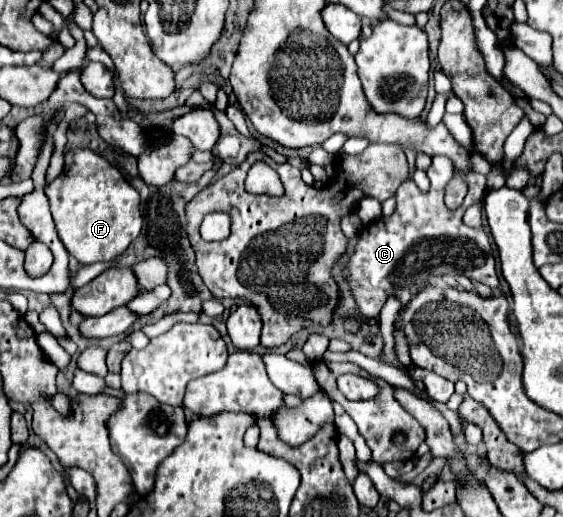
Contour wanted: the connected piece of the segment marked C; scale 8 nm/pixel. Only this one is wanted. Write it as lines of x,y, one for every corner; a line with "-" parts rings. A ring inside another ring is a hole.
434,157
428,177
432,183
428,193
422,193
418,187
404,185
398,189
396,211
390,217
382,217
370,225
364,225
354,253
344,265
344,279
350,287
350,293
362,315
370,319
378,319
380,309
390,295
396,295
406,305
418,293
418,287
426,285
428,277
434,275
464,275
488,285
490,289
498,289
500,285
488,235
482,227
474,229
462,221
464,211
472,203
484,199
486,177
476,171
466,173
468,193
456,211
450,211
442,201
444,187
454,177
454,163
448,163
446,157

